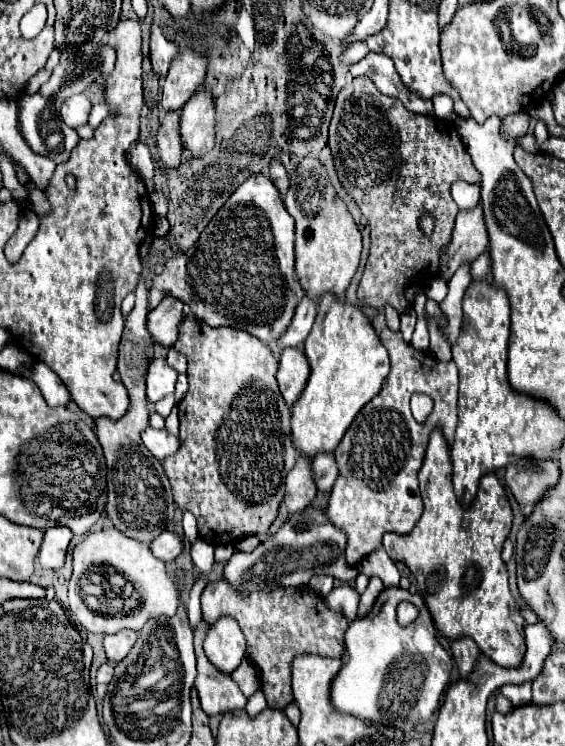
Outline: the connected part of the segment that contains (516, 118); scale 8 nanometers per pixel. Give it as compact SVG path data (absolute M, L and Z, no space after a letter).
M526 111L520 113L512 113L504 119L504 135L508 137L522 137L528 131L528 123L530 123L530 115Z

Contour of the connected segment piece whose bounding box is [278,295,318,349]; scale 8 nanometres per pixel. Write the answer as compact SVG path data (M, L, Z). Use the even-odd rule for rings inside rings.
M304 295L300 305L296 307L296 313L294 313L294 319L292 319L290 327L278 339L278 347L280 349L300 347L304 343L304 339L308 337L310 329L312 329L316 313L318 313L318 299L308 299L308 295Z

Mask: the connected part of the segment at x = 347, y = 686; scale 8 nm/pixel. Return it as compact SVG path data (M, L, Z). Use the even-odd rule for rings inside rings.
M400 587L384 589L366 617L350 621L346 629L346 661L332 683L332 705L340 713L354 715L368 723L382 723L384 711L408 711L408 729L432 717L448 687L452 657L442 645L436 645L430 655L422 655L412 643L416 625L432 629L432 617L420 595L412 595ZM402 601L418 607L418 617L408 627L396 621L396 605Z

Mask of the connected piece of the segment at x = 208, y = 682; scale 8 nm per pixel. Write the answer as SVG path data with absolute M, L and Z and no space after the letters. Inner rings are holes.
M204 619L194 629L194 649L198 659L198 675L196 675L196 689L200 695L200 705L206 715L218 715L232 709L244 709L246 697L234 679L228 673L218 671L206 657L202 643L206 637Z

